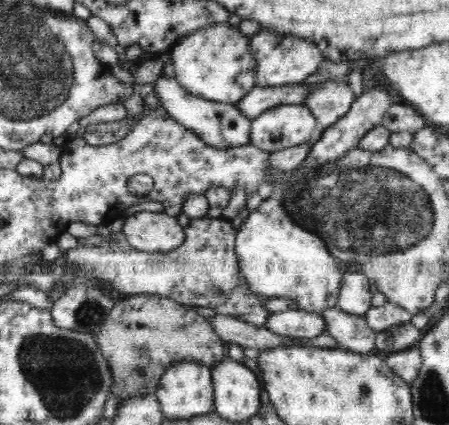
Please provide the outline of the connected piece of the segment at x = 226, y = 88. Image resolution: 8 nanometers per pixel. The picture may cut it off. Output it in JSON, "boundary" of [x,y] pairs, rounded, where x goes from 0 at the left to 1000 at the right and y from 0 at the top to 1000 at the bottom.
{"boundary":[[[510,52],[448,64],[403,87],[376,118],[388,153],[388,184],[425,224],[465,238],[526,245],[570,202],[570,144],[555,120],[557,89]]]}

